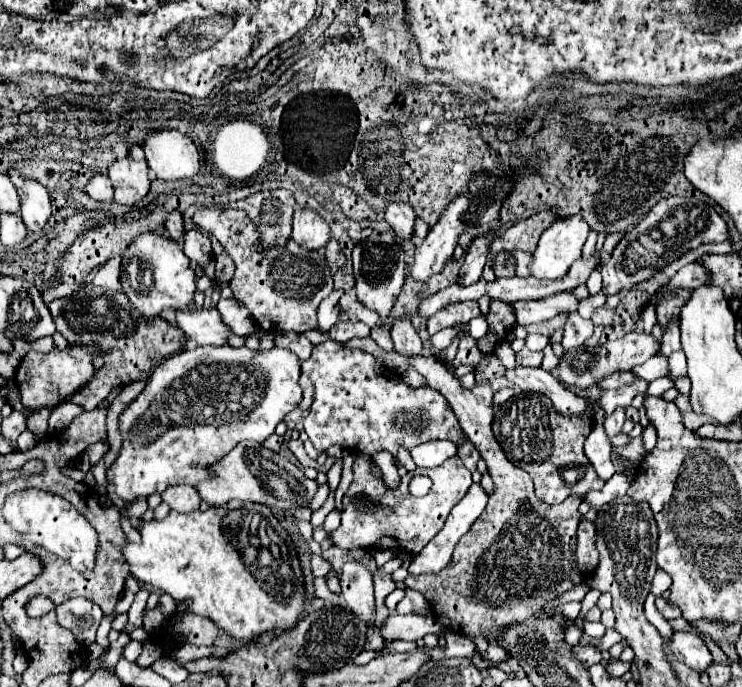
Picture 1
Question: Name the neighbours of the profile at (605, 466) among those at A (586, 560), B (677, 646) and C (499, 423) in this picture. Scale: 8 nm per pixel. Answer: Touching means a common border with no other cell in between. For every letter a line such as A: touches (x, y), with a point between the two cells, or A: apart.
A: apart
B: apart
C: touches (588, 458)

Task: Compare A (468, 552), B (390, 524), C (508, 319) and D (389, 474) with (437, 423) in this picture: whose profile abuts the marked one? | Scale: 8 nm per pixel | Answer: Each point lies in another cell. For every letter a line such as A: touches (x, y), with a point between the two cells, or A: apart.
A: touches (372, 355)
B: touches (364, 453)
C: apart
D: touches (385, 450)

